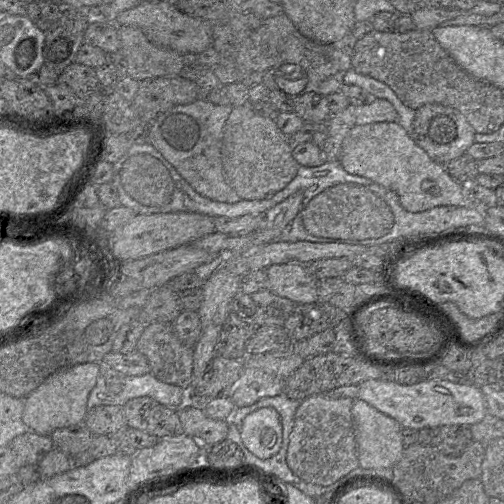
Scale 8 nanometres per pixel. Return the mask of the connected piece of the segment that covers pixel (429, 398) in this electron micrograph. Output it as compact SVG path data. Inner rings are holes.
M371 379L359 385L358 398L395 419L403 428L421 430L448 425L472 426L487 414L485 398L479 386L469 382L423 380L413 385Z

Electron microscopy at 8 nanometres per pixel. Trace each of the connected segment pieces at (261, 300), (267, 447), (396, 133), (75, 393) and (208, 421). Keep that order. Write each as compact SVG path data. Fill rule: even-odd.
M261 290L250 296L256 305L255 314L251 318L258 327L263 325L283 326L298 305L269 290Z
M265 407L248 414L241 424L241 438L256 457L273 457L279 452L283 440L279 413L272 407Z
M375 122L353 127L342 142L340 162L349 174L368 178L394 191L402 207L422 212L437 206L473 206L468 187L455 180L411 138L397 122Z
M83 363L59 368L25 397L23 422L30 431L50 436L53 431L82 424L87 415L87 401L99 374L98 363Z
M183 405L178 409L183 433L210 447L227 439L228 421L213 419L203 409Z

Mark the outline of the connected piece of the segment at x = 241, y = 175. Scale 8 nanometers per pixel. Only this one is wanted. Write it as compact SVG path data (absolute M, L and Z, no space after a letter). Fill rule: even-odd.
M250 104L232 108L225 122L221 140L223 175L241 200L262 200L285 188L297 175L300 164L293 158L289 137L277 126L274 119L257 114Z

